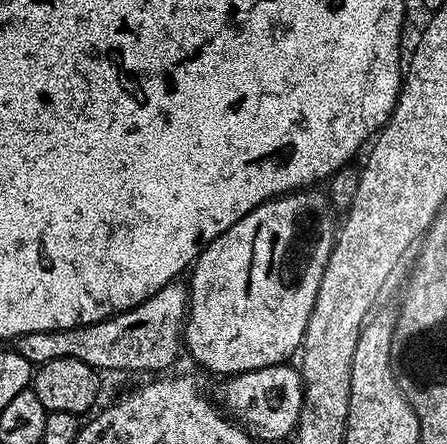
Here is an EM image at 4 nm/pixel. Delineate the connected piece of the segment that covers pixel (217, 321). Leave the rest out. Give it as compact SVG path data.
M301 190L289 192L287 196L277 196L275 200L268 200L262 206L250 210L230 230L226 230L218 238L214 238L207 244L204 251L190 269L192 284L187 285L188 290L188 319L184 322L183 347L189 352L202 367L208 372L217 372L220 378L234 376L238 372L249 372L266 366L283 364L291 361L299 353L306 334L306 322L310 322L310 314L314 310L314 302L318 298L318 286L322 286L322 274L326 262L330 262L332 246L336 242L338 231L338 216L334 211L332 201L324 190Z

